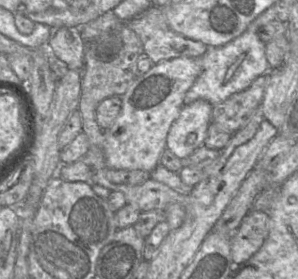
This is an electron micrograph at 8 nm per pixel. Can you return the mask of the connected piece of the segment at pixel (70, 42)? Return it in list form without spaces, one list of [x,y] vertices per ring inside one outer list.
[[[52,27],[47,50],[54,59],[63,62],[69,69],[83,70],[85,42],[81,37],[79,27]]]

